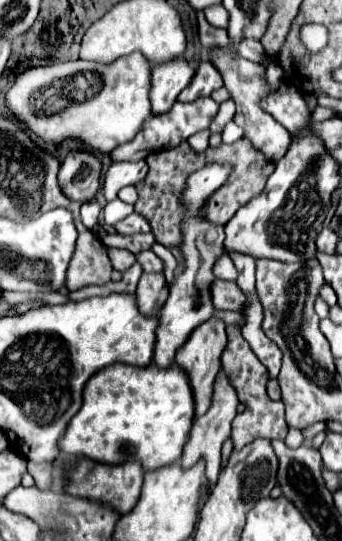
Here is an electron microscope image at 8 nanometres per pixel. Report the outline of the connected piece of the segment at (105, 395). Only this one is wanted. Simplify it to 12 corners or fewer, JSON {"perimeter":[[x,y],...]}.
{"perimeter":[[116,363],[60,451],[146,471],[180,461],[188,373]]}

